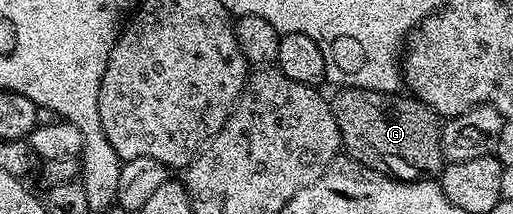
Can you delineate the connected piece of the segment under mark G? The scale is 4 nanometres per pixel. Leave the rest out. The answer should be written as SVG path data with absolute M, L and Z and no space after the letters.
M343 87L330 100L331 112L337 121L339 142L342 150L361 165L373 169L378 175L389 175L393 179L418 181L434 180L445 166L443 150L441 149L441 119L429 105L410 94L388 93L385 91L370 91L360 87Z

